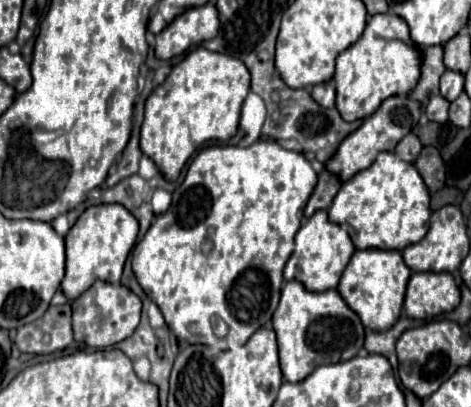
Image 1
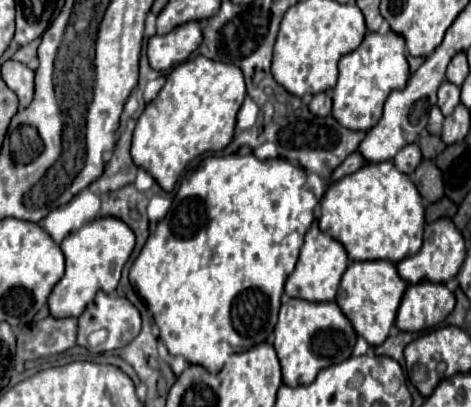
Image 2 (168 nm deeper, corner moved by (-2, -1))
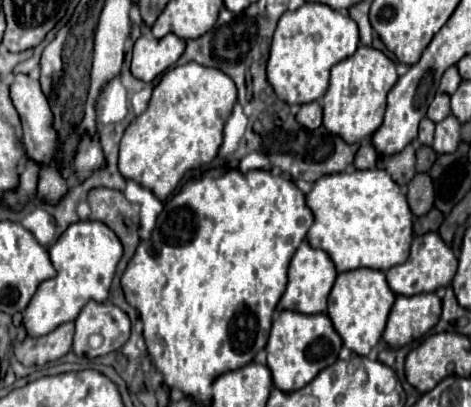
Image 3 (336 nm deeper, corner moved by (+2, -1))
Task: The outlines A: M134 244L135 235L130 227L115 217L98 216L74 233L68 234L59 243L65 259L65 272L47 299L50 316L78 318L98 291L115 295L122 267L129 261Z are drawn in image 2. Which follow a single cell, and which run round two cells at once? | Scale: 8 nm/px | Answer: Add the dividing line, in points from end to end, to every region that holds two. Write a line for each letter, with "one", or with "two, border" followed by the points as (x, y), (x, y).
A: one

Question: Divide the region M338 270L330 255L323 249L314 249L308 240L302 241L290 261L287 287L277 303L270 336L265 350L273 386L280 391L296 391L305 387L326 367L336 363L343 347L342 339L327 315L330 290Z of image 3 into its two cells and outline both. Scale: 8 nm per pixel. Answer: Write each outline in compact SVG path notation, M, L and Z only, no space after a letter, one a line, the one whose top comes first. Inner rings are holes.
M308 240L302 241L290 261L287 271L287 287L280 302L277 303L277 311L291 309L291 311L306 314L327 312L329 293L337 275L339 275L338 270L326 251L314 249Z
M291 309L276 311L271 324L270 336L265 345L273 386L280 391L302 389L322 369L336 363L342 347L342 339L327 312L306 314L300 313L300 311L291 311Z

